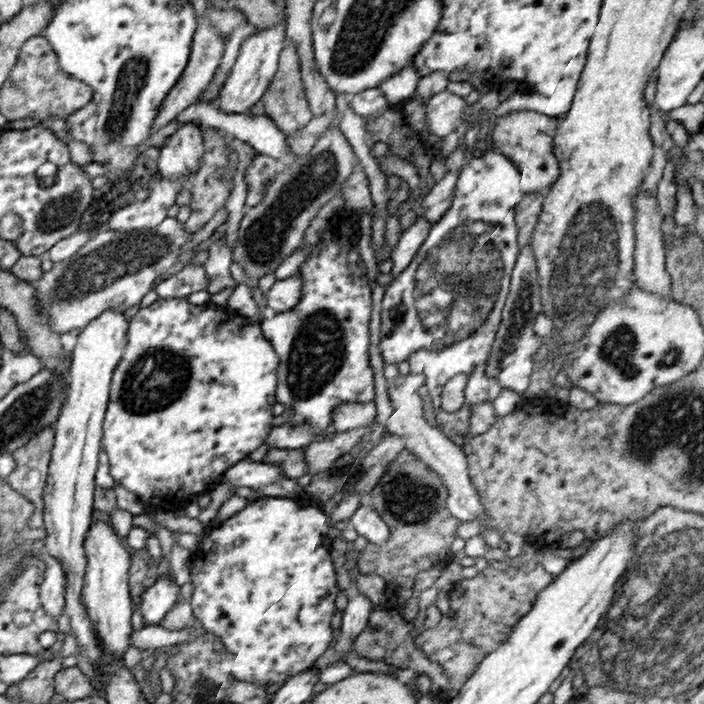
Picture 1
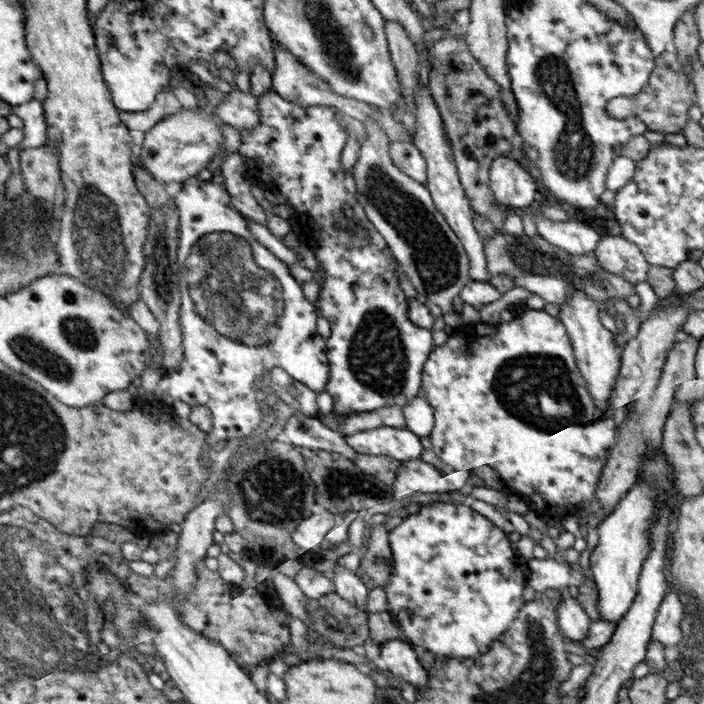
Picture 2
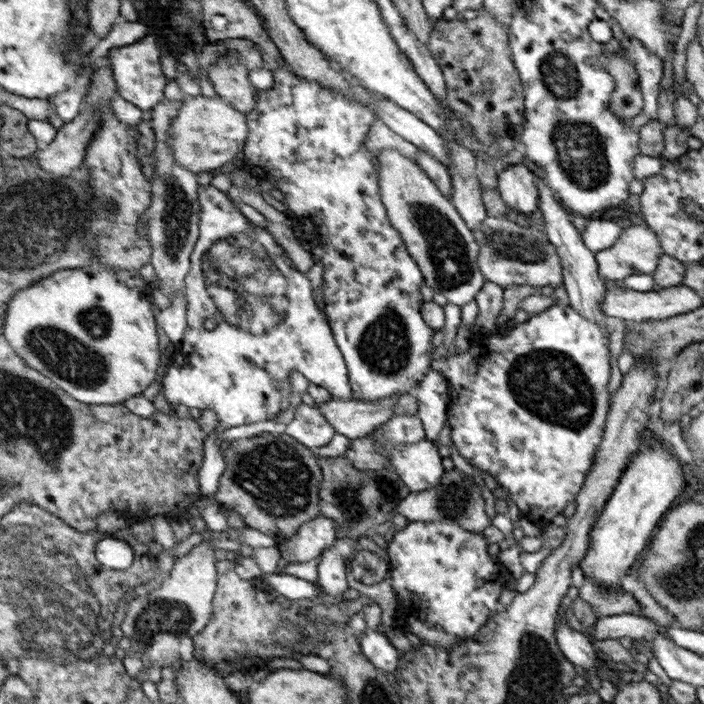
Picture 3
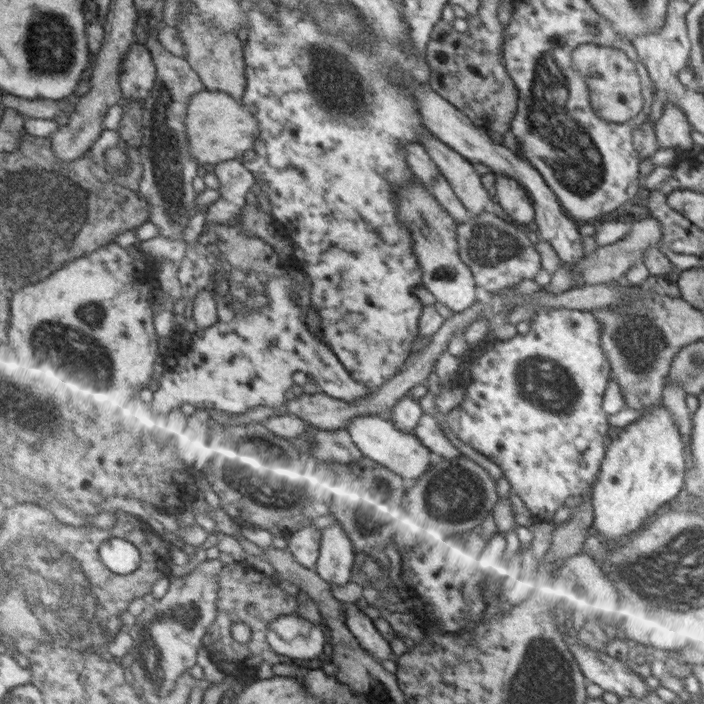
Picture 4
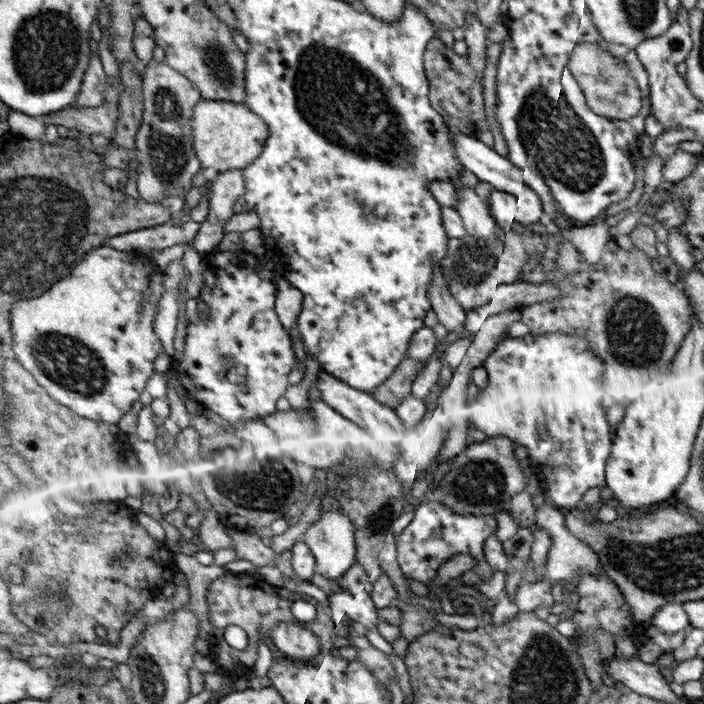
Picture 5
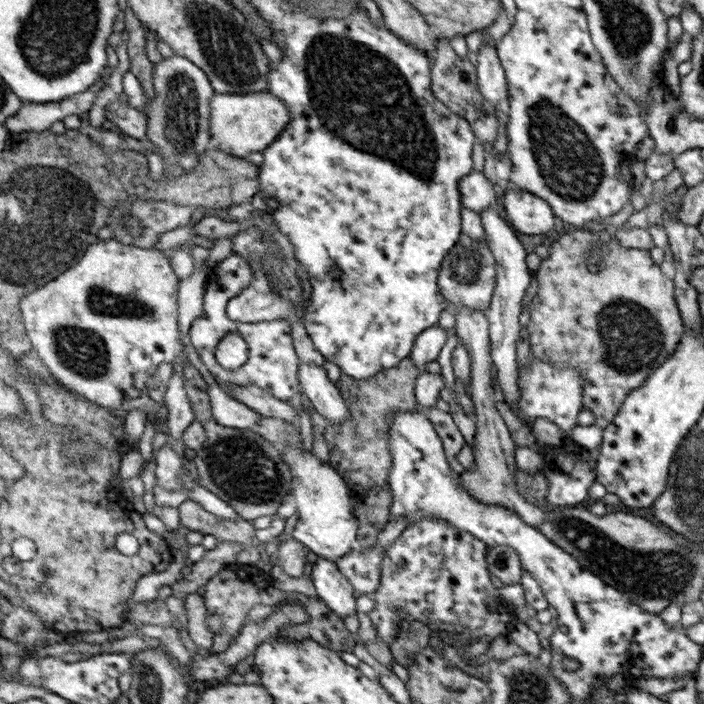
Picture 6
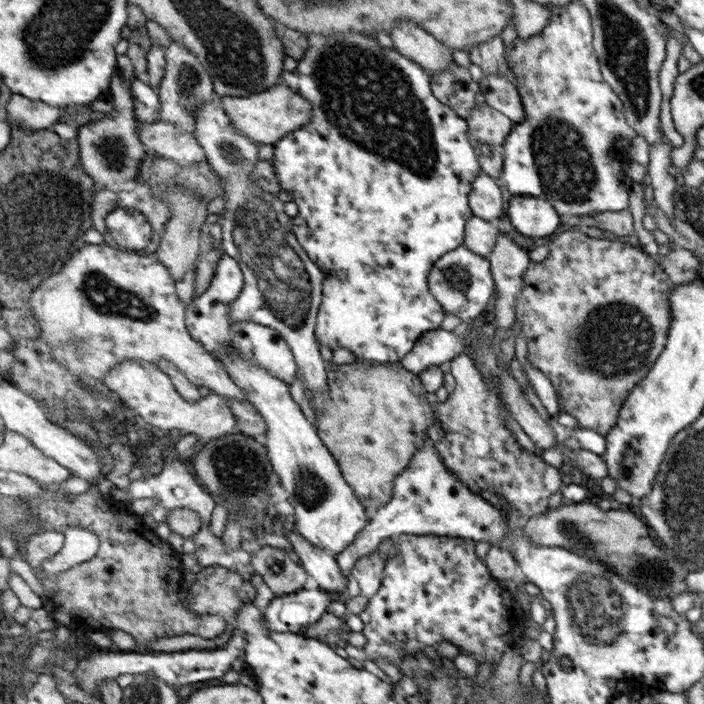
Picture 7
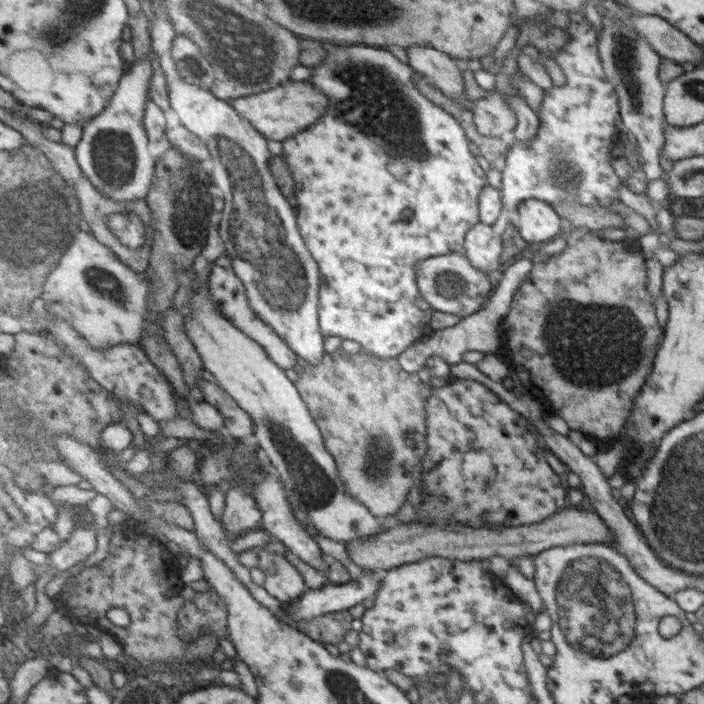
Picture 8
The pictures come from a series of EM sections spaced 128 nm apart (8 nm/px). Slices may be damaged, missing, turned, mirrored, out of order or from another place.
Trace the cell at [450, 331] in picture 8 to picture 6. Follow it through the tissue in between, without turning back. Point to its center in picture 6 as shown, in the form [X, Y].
[430, 343]

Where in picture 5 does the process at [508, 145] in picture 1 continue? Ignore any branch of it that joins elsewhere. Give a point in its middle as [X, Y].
[227, 135]

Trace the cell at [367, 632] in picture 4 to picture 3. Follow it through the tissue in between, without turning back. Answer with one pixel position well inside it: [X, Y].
[377, 649]

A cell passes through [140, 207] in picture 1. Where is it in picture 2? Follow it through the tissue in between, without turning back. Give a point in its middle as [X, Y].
[578, 239]

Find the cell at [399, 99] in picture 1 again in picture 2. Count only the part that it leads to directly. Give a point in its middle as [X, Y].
[293, 81]

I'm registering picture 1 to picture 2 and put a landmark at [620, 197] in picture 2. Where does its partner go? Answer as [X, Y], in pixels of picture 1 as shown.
[76, 184]

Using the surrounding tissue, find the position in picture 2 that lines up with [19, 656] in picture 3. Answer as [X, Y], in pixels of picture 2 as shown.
[7, 661]

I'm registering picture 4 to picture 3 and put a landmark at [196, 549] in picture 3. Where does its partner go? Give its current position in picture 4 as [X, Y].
[201, 551]

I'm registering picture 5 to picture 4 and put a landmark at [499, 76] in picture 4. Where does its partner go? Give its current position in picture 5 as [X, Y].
[495, 87]

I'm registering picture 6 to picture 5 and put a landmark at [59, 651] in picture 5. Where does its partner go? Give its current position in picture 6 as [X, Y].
[56, 644]

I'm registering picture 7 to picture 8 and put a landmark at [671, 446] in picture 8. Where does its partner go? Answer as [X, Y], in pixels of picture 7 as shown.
[671, 446]

